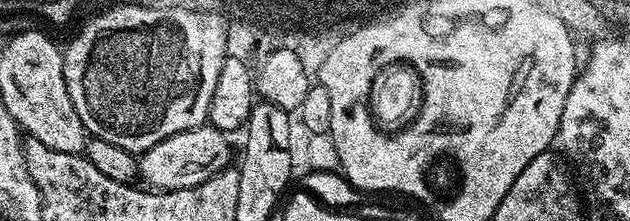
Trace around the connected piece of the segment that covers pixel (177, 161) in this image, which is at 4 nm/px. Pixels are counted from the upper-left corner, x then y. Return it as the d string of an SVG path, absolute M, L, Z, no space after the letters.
M211 125L192 127L189 131L174 133L139 156L139 178L145 179L149 188L157 191L177 191L202 185L210 177L233 162L228 148L229 136Z

